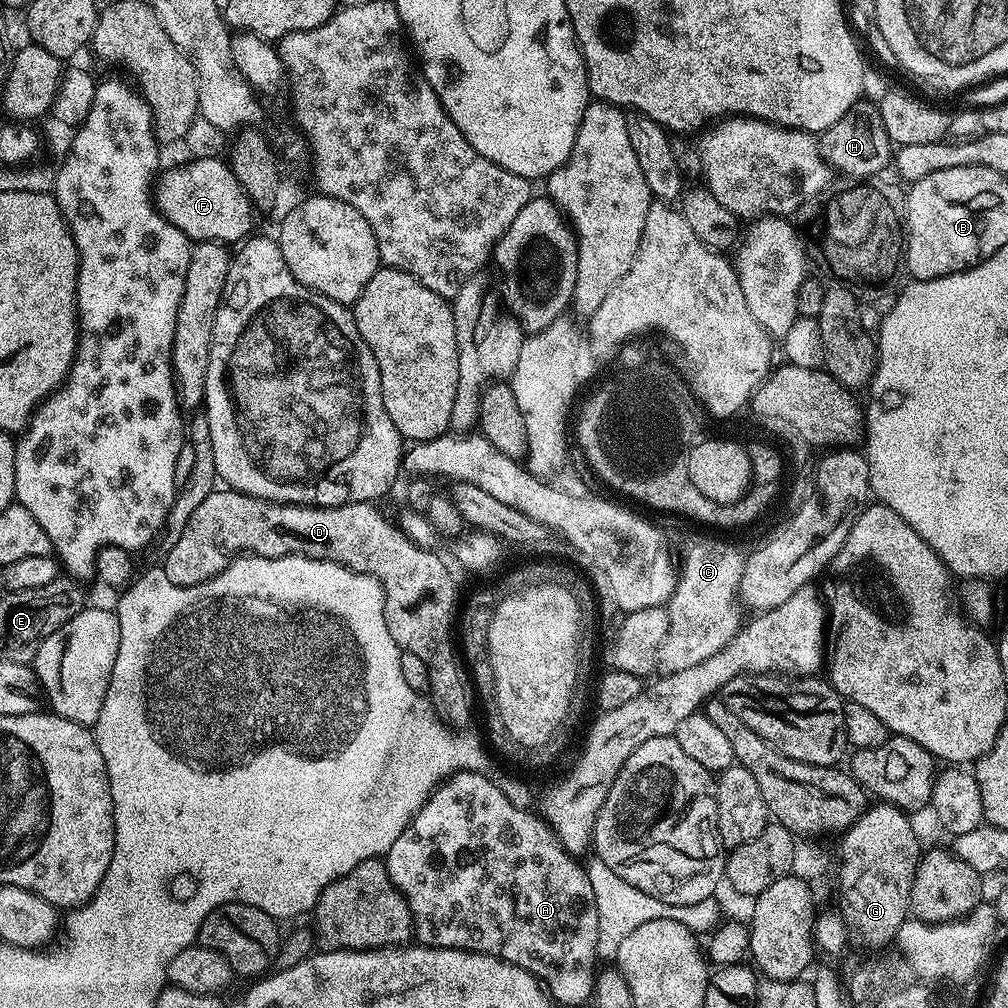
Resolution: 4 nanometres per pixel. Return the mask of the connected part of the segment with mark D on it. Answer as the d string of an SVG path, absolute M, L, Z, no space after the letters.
M217 490L210 494L210 498L206 498L206 502L202 502L202 506L198 506L198 510L194 510L194 514L190 514L190 522L186 522L182 538L178 538L178 542L167 549L168 557L164 560L162 575L171 584L189 588L213 580L219 572L227 570L237 556L251 554L270 558L305 556L311 560L329 560L342 568L349 568L351 572L373 576L384 591L384 617L390 638L394 638L401 650L422 658L422 662L426 662L426 670L430 670L430 699L437 716L445 722L468 720L472 716L474 688L458 659L458 648L454 643L454 621L458 616L456 584L438 553L431 552L431 547L413 541L399 523L391 524L376 507L375 503L369 502L343 504L337 508L309 508L302 504L260 500L235 490Z

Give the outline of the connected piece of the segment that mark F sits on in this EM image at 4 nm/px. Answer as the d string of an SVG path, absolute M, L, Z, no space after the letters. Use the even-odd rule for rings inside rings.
M201 156L189 161L189 164L184 164L181 168L159 173L154 184L157 212L171 224L178 226L178 230L182 230L182 234L186 234L193 242L214 240L232 246L243 241L253 231L254 209L248 201L248 195L234 178L231 167L215 156Z

